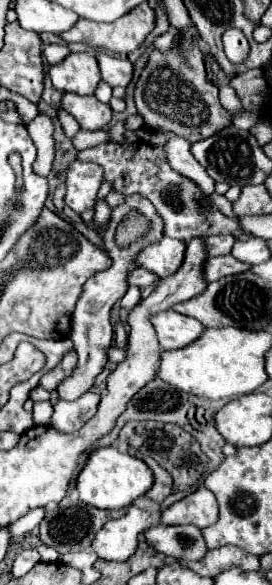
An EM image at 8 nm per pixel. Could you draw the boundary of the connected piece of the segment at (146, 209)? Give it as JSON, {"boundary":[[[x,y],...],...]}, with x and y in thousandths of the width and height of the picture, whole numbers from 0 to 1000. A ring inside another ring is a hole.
{"boundary":[[[489,332],[474,338],[460,338],[460,345],[445,352],[430,352],[408,366],[408,379],[401,379],[401,390],[379,403],[386,410],[386,424],[401,427],[401,438],[415,441],[415,455],[393,462],[393,465],[364,465],[349,468],[342,475],[327,475],[305,489],[305,503],[283,516],[283,526],[268,533],[268,547],[261,547],[261,568],[254,568],[254,578],[268,581],[268,591],[283,595],[283,605],[290,605],[290,619],[283,619],[283,629],[268,632],[268,639],[254,646],[239,646],[239,653],[224,653],[210,660],[210,670],[217,670],[217,680],[224,684],[283,684],[290,677],[305,677],[313,670],[335,667],[335,660],[349,656],[349,646],[379,636],[386,622],[393,622],[393,595],[408,591],[415,585],[415,557],[401,550],[401,533],[415,526],[415,520],[467,499],[467,468],[496,458],[496,438],[518,424],[533,424],[540,417],[585,410],[599,403],[599,379],[592,373],[577,369],[563,349],[511,335],[511,332]],[[474,362],[511,362],[518,369],[555,369],[548,379],[555,379],[555,397],[518,403],[504,414],[474,417],[467,424],[445,424],[430,414],[423,414],[423,397],[438,390],[438,383],[467,373]]]}

